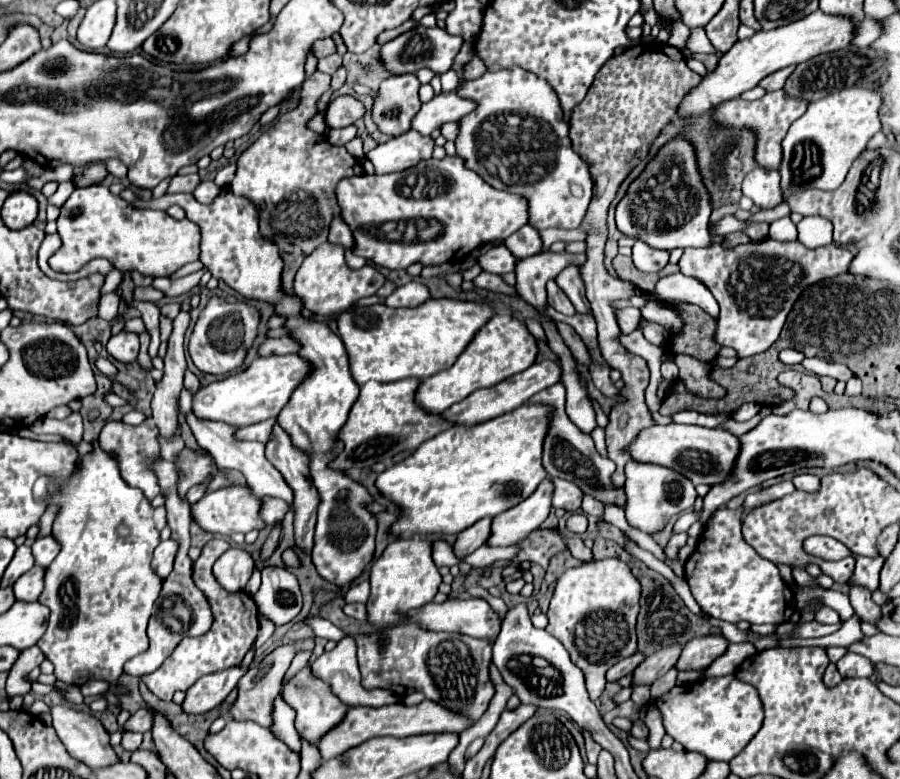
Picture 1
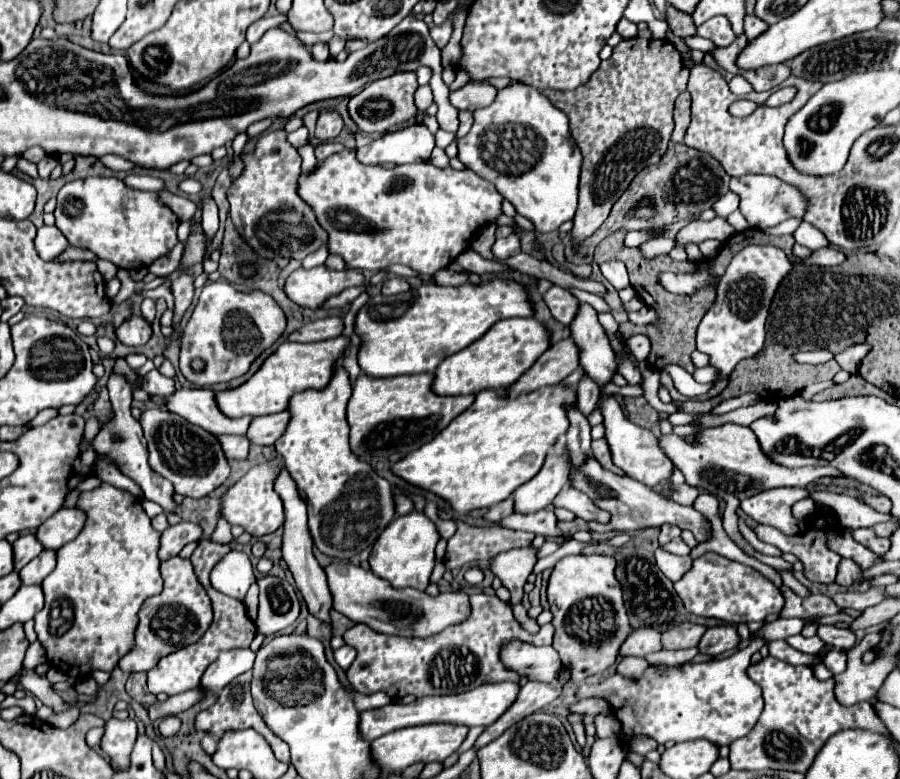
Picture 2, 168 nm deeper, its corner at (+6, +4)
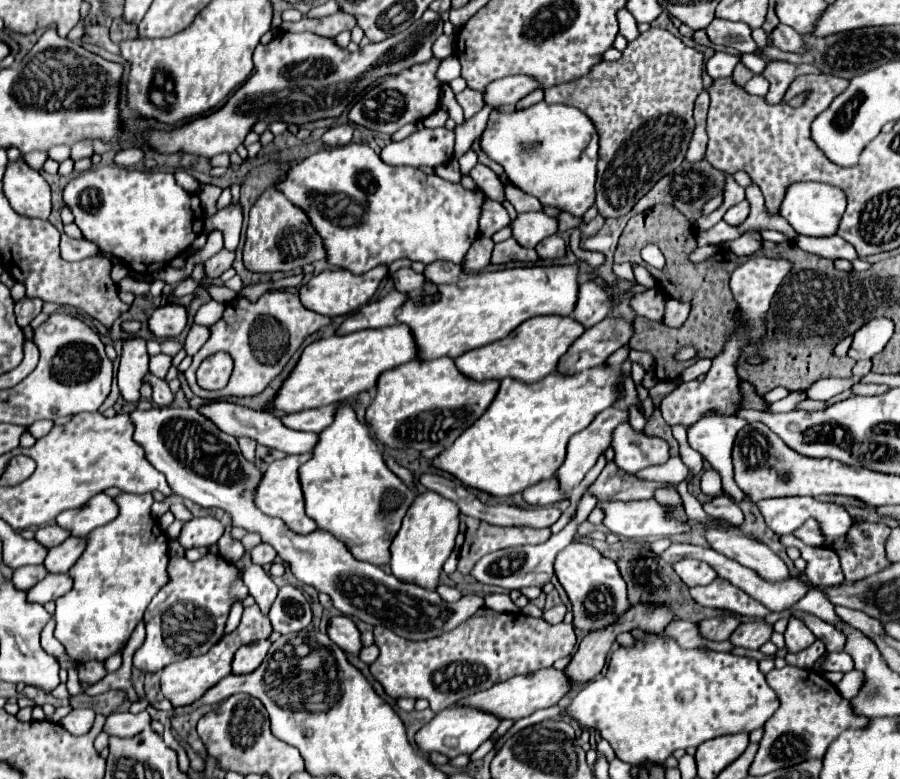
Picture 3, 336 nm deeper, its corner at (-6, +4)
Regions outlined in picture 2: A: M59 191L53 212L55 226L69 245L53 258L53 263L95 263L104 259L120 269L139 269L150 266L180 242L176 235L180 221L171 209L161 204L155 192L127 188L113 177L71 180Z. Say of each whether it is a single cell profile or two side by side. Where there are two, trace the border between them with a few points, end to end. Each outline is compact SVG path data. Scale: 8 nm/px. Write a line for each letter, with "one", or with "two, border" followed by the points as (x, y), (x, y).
A: two, border (69, 245), (89, 249), (98, 259)

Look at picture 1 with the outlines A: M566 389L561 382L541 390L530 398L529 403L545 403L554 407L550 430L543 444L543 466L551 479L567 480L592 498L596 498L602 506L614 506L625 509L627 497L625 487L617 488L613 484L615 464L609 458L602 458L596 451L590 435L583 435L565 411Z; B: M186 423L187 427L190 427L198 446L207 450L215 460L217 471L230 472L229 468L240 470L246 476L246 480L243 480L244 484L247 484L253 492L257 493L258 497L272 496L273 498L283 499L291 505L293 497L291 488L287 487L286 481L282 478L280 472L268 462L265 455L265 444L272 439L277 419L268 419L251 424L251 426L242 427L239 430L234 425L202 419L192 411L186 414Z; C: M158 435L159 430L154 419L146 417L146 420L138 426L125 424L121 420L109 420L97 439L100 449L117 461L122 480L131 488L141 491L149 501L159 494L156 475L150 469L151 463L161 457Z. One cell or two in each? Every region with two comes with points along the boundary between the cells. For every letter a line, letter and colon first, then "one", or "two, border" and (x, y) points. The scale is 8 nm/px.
A: one
B: two, border (239, 430), (236, 434), (240, 438), (256, 440), (264, 445)
C: one

